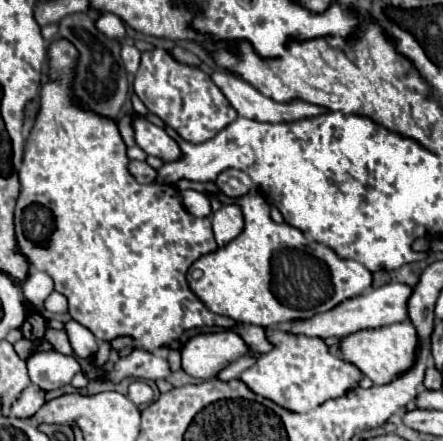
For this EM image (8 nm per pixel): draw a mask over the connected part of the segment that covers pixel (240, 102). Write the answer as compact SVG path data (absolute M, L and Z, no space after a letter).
M213 71L211 79L221 89L221 93L227 97L227 101L237 111L237 115L247 117L247 119L265 121L265 123L291 123L291 121L299 121L299 119L325 113L323 107L309 105L305 101L277 103L265 97L263 93L259 93L245 79L231 75L227 71Z

